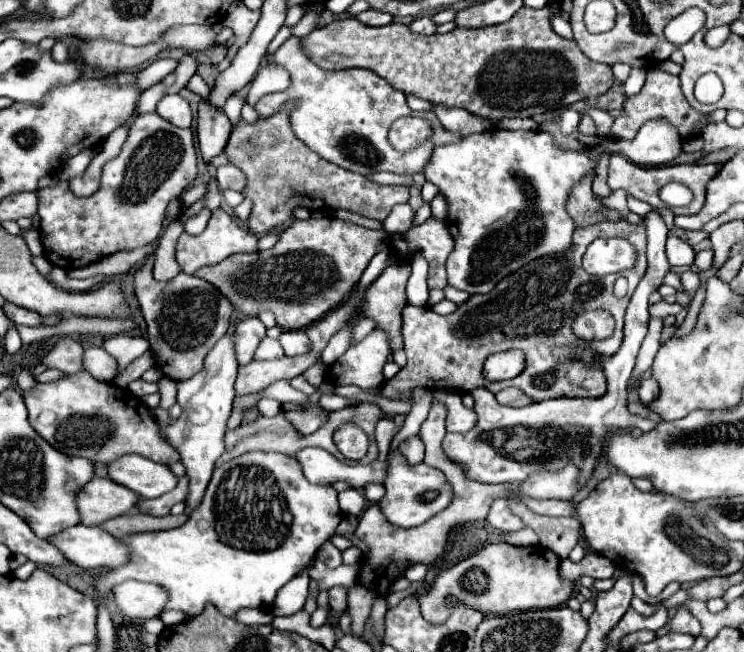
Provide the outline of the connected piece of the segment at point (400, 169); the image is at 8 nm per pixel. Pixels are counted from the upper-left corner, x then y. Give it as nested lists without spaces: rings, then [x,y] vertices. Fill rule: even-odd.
[[[297,37],[287,39],[279,51],[275,53],[275,63],[283,65],[291,73],[291,87],[283,93],[269,93],[261,97],[255,105],[261,117],[269,117],[279,111],[279,107],[289,99],[299,99],[297,109],[291,113],[293,133],[317,155],[335,163],[343,169],[369,175],[377,171],[389,171],[395,175],[415,175],[423,173],[423,167],[431,159],[431,151],[435,145],[457,143],[461,141],[459,133],[445,129],[433,111],[411,111],[405,101],[405,93],[395,89],[383,77],[373,73],[371,69],[341,69],[341,71],[325,71],[319,69],[303,51],[301,41]],[[399,117],[423,117],[433,125],[433,137],[429,143],[419,145],[411,153],[397,153],[387,141],[387,131],[391,123]]]

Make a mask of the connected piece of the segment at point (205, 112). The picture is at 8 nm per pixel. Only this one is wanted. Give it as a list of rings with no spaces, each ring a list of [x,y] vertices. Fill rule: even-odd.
[[[207,101],[199,103],[199,123],[197,123],[197,137],[199,137],[199,149],[205,161],[211,157],[223,153],[227,145],[227,137],[231,135],[231,121],[229,117],[221,111],[215,109]]]

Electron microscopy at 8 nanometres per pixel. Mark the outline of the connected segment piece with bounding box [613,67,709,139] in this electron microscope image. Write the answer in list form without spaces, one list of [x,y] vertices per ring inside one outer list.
[[[649,67],[647,71],[647,81],[643,85],[643,89],[637,93],[637,95],[631,95],[627,97],[625,105],[623,105],[623,113],[615,119],[613,123],[613,133],[619,137],[619,139],[633,139],[637,135],[637,131],[651,119],[665,119],[669,121],[677,131],[679,131],[679,137],[681,139],[691,139],[695,137],[697,133],[693,131],[695,127],[699,125],[707,125],[709,123],[709,115],[705,113],[699,113],[695,111],[683,91],[681,91],[681,83],[679,83],[679,77],[677,75],[671,75],[671,73],[665,73],[661,71],[659,67]]]

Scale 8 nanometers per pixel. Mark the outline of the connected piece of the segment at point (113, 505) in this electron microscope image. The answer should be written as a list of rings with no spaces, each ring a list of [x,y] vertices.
[[[95,477],[83,487],[83,493],[79,493],[79,511],[81,511],[81,523],[83,525],[101,525],[107,519],[127,515],[137,511],[137,503],[141,497],[111,481],[111,479],[99,479]]]

